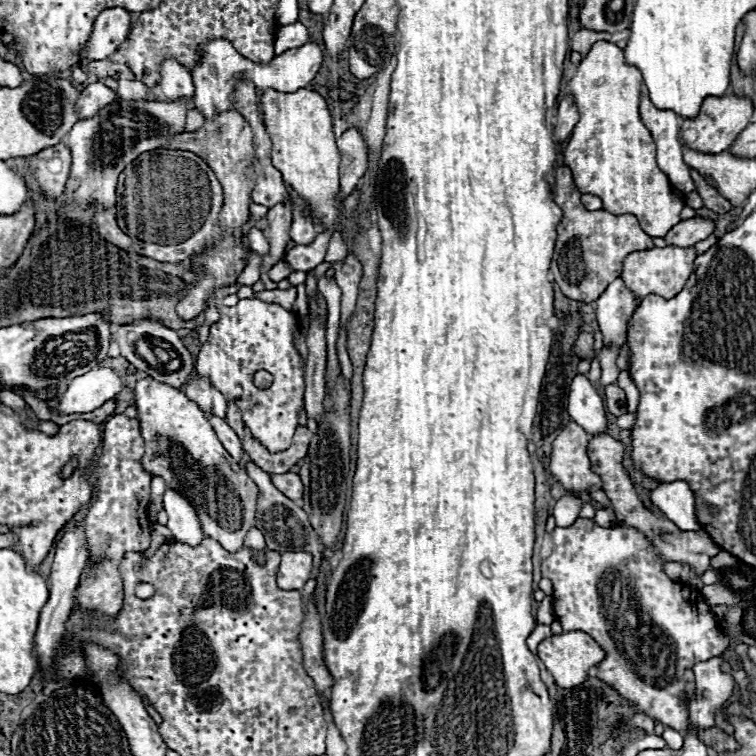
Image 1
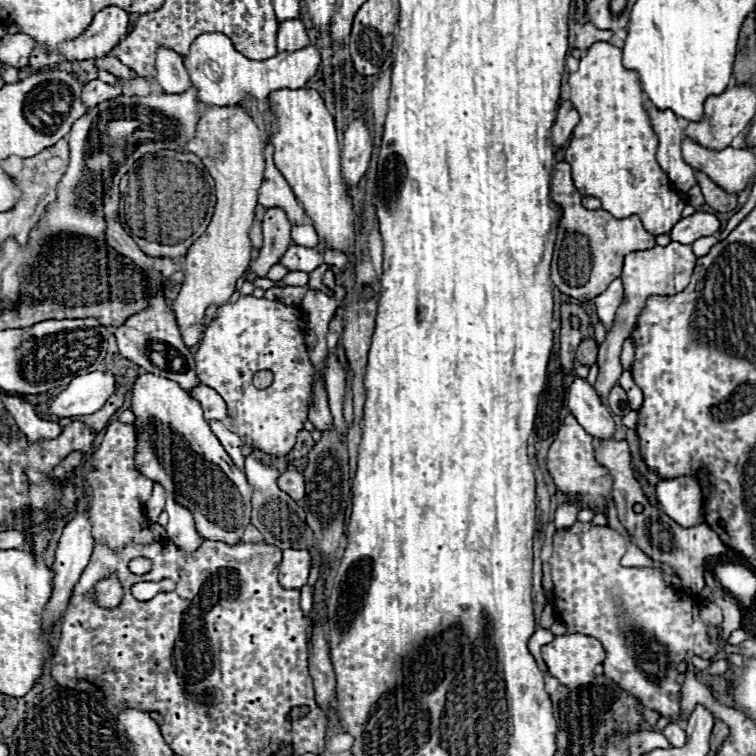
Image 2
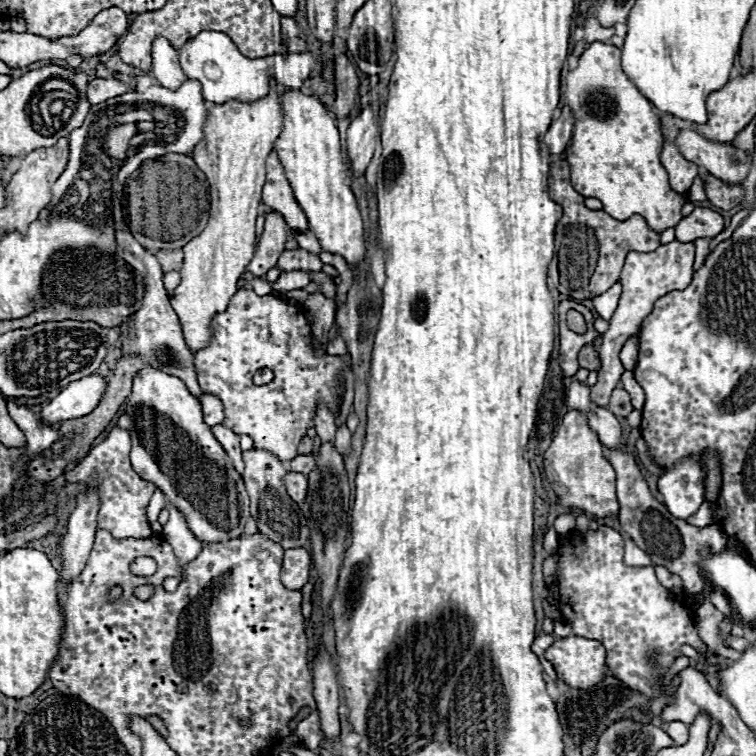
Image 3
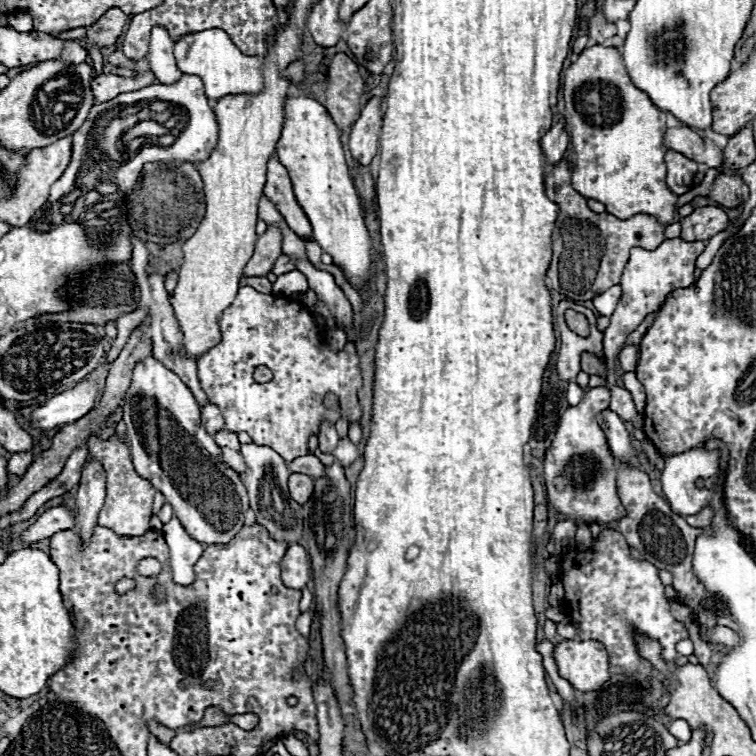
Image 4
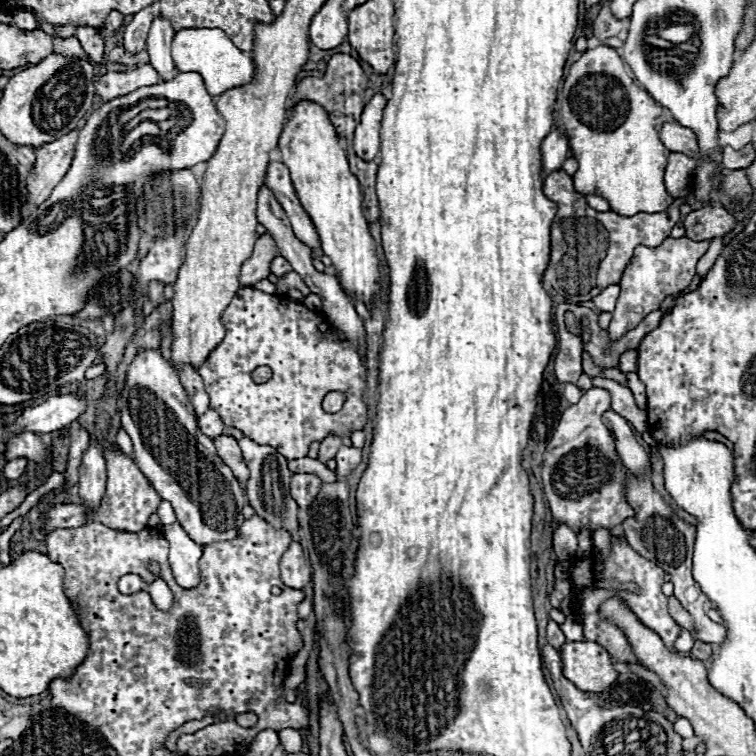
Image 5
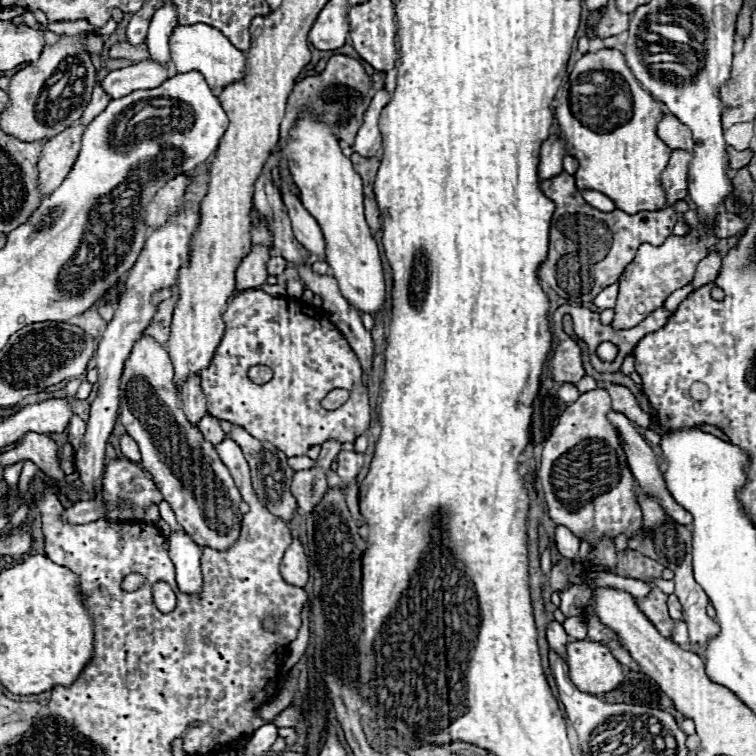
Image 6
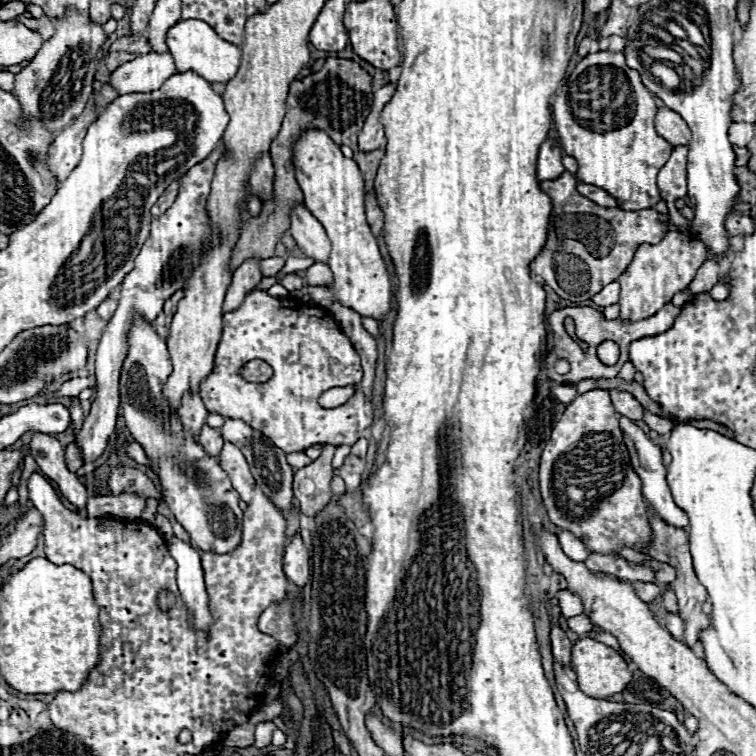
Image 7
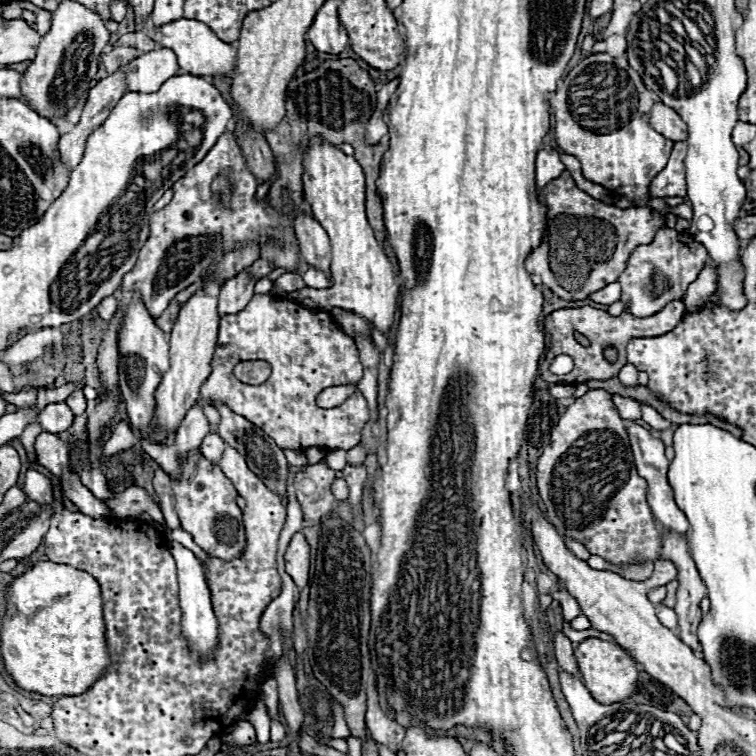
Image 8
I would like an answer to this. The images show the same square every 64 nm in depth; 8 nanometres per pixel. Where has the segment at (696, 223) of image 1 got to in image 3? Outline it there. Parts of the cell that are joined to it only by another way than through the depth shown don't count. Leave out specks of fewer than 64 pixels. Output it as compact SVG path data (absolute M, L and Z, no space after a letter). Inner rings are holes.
M696 208L690 216L682 218L676 226L676 240L694 242L698 238L714 238L724 230L724 218L710 208Z

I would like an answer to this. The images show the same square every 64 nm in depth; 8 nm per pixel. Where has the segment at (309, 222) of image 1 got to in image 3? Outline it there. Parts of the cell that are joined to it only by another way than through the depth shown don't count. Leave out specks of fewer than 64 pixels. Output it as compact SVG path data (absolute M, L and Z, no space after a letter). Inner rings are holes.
M306 230L306 232L296 232L296 240L298 240L300 248L304 248L304 250L310 252L310 254L316 254L316 256L318 256L318 254L322 252L316 236L314 236L310 230Z

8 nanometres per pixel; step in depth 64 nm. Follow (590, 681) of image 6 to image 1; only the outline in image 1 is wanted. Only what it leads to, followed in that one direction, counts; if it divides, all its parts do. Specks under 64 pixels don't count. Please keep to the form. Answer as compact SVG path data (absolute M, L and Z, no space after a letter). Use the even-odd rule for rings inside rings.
M564 632L546 638L538 646L538 658L546 664L548 672L554 676L556 684L562 688L574 688L574 684L582 684L588 678L588 670L604 660L604 650L600 644L588 636L586 632Z

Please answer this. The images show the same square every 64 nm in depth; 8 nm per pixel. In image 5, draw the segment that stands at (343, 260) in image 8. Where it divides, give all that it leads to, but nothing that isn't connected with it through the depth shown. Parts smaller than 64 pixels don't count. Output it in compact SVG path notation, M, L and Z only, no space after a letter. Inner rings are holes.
M314 102L296 104L288 126L280 136L278 148L282 162L290 170L296 194L318 230L322 252L338 270L344 292L364 304L374 304L374 298L380 292L376 242L370 236L368 222L362 214L362 192L358 178L350 172L346 152L340 146L326 112Z

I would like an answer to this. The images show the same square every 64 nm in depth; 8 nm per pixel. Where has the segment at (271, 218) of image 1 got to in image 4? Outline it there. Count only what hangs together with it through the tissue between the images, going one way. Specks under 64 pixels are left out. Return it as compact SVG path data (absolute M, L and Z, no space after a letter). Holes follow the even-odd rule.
M270 226L256 242L256 248L254 248L254 256L248 260L246 268L244 268L244 276L246 278L262 278L262 276L268 276L272 266L274 266L274 260L282 254L282 236L280 236L280 230Z

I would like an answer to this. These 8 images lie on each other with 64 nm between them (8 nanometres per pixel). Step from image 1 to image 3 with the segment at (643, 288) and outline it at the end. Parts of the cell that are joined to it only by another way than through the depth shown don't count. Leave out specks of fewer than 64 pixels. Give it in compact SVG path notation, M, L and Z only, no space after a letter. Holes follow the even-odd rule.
M670 242L658 246L654 252L628 252L626 264L620 274L620 284L622 284L622 296L618 302L618 308L614 316L610 318L610 328L602 334L602 346L600 346L600 360L602 368L598 372L598 384L592 386L590 400L598 404L600 408L608 406L610 394L620 382L620 376L624 374L622 362L618 358L618 352L622 350L622 344L634 336L640 330L642 320L652 312L654 300L666 296L672 290L684 290L692 282L694 274L694 256L696 256L696 246L694 244L684 244L684 242Z

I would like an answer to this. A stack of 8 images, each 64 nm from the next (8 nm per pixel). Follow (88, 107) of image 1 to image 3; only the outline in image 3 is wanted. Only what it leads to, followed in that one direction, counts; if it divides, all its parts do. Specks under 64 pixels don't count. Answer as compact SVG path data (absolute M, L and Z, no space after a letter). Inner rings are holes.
M96 78L88 84L88 100L90 100L90 104L100 104L100 102L106 102L114 96L124 94L124 92L130 92L130 90L134 90L134 86L124 84L116 78L108 78L108 80Z

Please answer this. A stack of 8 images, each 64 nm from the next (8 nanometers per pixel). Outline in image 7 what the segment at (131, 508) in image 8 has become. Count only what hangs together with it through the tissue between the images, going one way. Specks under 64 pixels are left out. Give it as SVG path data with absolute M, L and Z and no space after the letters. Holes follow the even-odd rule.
M122 492L122 496L92 496L88 500L86 510L78 510L78 514L86 518L128 518L136 520L146 508L146 500L142 496L134 496L132 492ZM156 512L156 529L163 535L166 541L174 536L170 521L162 514L158 514L158 512Z

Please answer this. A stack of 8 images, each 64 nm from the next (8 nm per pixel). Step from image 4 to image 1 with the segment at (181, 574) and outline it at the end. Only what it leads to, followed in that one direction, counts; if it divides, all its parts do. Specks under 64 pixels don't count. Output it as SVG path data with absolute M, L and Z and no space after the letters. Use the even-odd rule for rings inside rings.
M166 490L164 494L164 510L168 512L168 528L172 532L172 538L180 544L198 546L204 540L204 534L200 530L200 522L196 516L196 510L190 506L186 498L182 498L174 490Z

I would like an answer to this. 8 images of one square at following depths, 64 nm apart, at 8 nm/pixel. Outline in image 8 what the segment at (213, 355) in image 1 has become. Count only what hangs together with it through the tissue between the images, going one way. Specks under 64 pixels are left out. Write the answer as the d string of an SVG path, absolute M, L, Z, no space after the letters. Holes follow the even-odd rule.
M254 294L248 306L238 314L228 314L220 320L216 352L212 358L212 374L202 384L200 396L210 404L222 402L232 408L232 412L244 416L258 428L262 428L280 448L290 450L306 450L310 446L318 446L322 450L350 450L360 444L360 432L370 420L370 410L366 406L366 398L360 390L348 396L340 406L324 410L316 406L316 396L328 386L348 386L358 384L362 380L362 364L358 360L358 348L354 338L346 336L332 316L324 310L308 310L302 304L296 304L286 298L274 298L270 294ZM242 360L264 360L270 364L272 374L266 382L258 386L250 386L240 382L234 376L234 366Z

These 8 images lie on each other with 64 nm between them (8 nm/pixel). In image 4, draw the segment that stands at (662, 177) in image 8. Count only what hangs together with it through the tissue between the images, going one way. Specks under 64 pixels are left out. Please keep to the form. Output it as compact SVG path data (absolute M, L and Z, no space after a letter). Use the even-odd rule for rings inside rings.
M668 150L664 158L666 158L666 166L668 166L668 174L666 174L668 188L678 196L686 194L692 188L694 176L698 172L698 164L674 150Z

